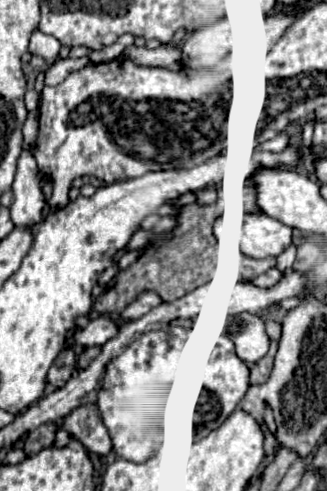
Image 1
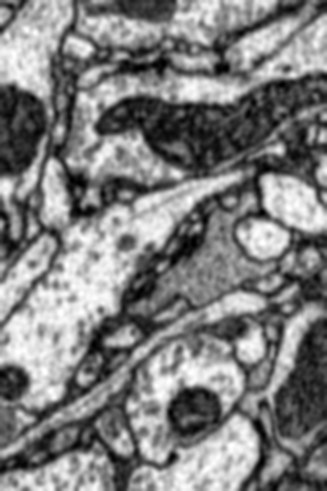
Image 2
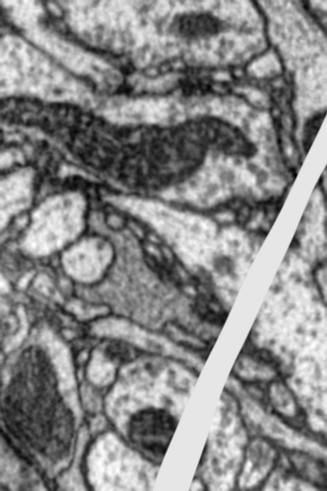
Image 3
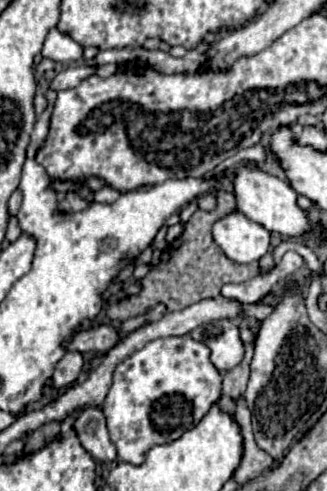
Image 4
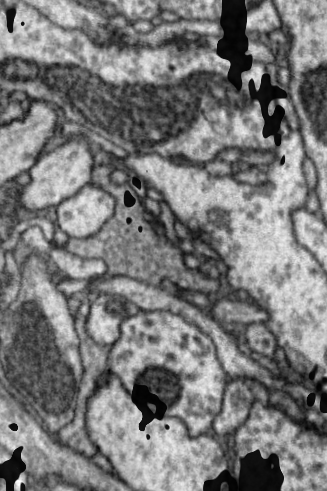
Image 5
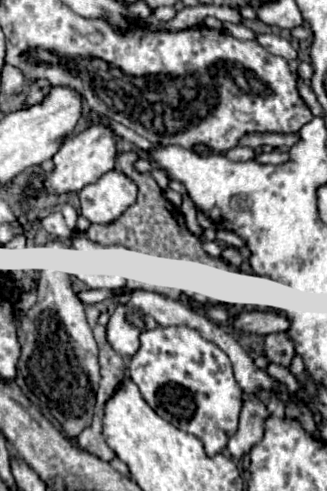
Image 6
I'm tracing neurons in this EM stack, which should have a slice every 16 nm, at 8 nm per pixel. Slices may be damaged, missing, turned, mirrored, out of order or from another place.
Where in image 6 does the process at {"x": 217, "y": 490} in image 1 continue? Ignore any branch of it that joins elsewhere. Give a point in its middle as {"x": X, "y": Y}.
{"x": 171, "y": 469}

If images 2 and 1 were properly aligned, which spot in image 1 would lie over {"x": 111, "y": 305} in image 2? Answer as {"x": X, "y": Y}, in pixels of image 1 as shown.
{"x": 79, "y": 302}

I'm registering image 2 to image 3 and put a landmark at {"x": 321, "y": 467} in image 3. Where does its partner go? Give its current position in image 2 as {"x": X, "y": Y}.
{"x": 50, "y": 437}

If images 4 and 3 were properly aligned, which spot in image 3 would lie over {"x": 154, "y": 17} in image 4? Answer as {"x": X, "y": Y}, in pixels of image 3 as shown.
{"x": 175, "y": 37}

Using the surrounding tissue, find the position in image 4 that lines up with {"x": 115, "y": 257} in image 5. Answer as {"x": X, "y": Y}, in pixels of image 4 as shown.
{"x": 211, "y": 282}

